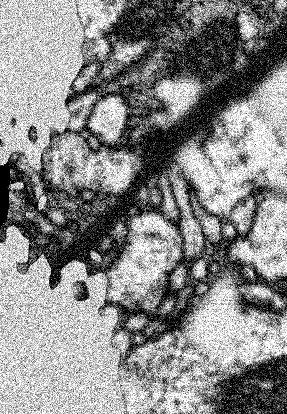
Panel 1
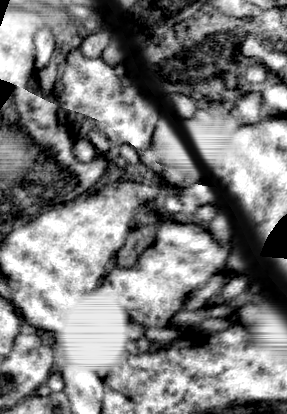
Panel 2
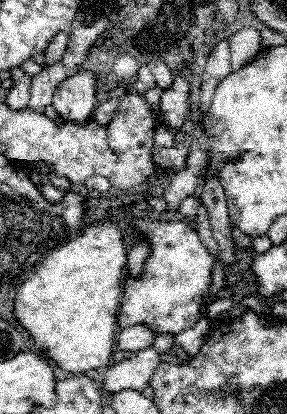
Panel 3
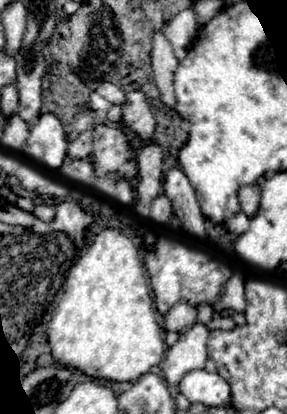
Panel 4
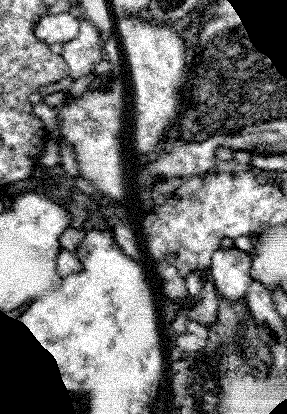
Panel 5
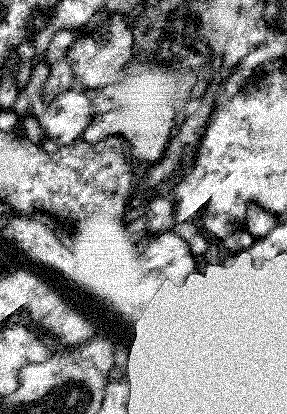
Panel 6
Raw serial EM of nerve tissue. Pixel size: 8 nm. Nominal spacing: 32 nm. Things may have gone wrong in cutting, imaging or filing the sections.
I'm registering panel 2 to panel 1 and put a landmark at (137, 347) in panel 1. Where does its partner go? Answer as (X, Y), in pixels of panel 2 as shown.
(130, 353)

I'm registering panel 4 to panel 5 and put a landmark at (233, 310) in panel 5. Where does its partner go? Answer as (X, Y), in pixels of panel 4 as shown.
(57, 103)

